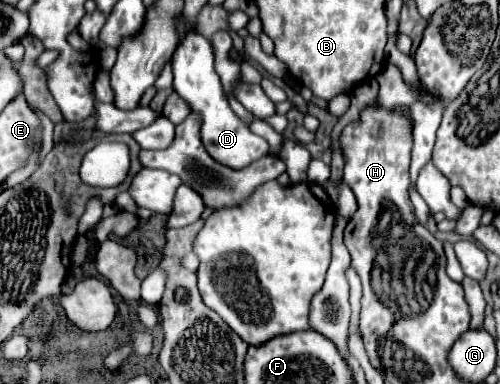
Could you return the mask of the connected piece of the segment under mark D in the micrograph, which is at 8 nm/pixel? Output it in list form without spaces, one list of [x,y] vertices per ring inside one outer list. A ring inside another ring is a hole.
[[[189,31],[173,55],[173,89],[183,101],[189,103],[191,111],[201,115],[201,141],[205,151],[221,165],[241,169],[269,153],[269,143],[249,131],[233,109],[223,91],[223,83],[213,69],[213,49],[211,43],[197,31]]]

